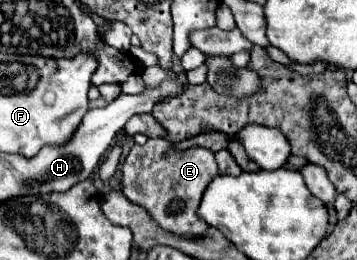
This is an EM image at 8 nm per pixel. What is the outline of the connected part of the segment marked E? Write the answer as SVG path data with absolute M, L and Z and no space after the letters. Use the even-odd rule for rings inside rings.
M148 139L144 145L134 145L122 165L122 193L132 203L140 203L140 207L148 209L166 231L194 239L206 231L206 223L198 215L198 205L202 193L216 175L218 167L214 153L206 147L176 149L168 139ZM176 199L184 199L184 207L170 211Z

